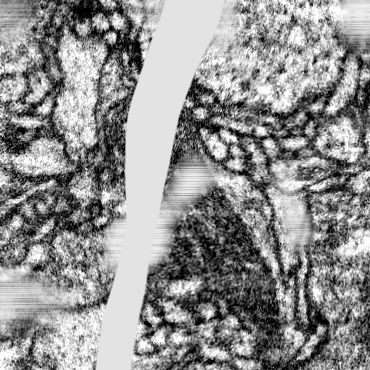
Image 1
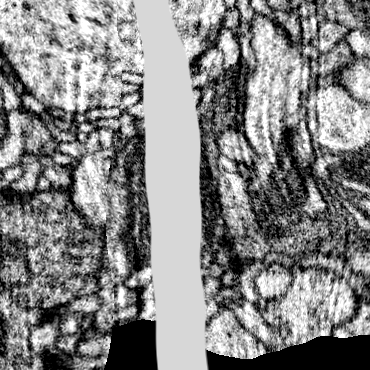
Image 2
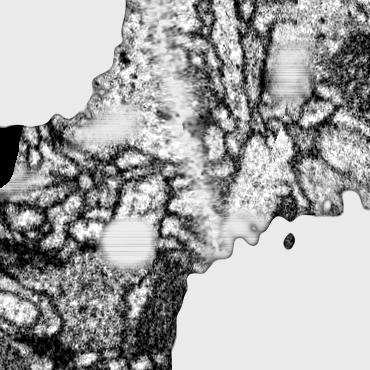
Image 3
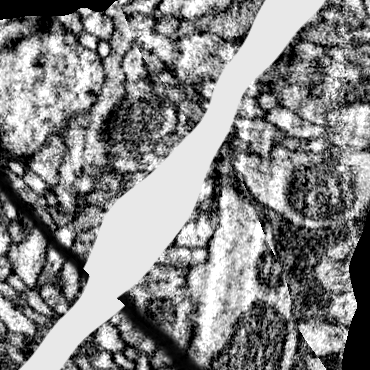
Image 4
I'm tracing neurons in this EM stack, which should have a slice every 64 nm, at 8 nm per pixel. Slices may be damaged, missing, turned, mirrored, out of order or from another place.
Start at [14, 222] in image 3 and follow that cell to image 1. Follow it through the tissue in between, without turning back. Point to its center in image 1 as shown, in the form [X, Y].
[339, 140]

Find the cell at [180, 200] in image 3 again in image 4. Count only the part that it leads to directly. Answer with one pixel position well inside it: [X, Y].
[202, 231]

